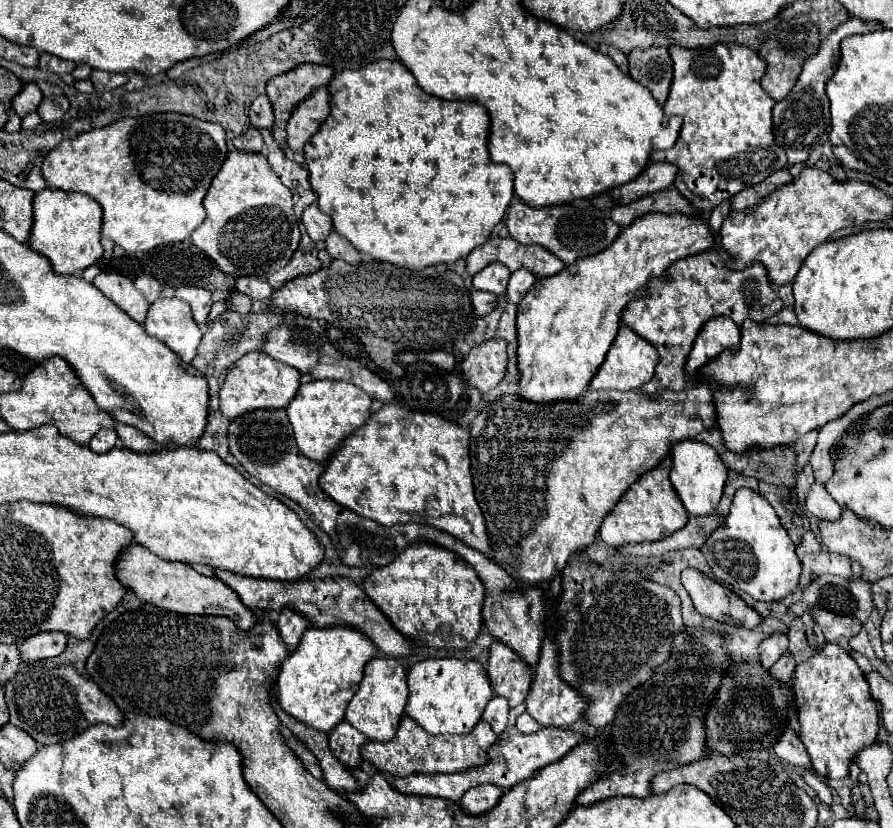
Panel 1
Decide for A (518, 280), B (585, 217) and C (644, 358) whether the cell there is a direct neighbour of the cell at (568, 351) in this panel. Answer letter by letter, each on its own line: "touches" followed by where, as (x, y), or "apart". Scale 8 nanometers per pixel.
A: touches (527, 291)
B: touches (596, 253)
C: touches (605, 357)

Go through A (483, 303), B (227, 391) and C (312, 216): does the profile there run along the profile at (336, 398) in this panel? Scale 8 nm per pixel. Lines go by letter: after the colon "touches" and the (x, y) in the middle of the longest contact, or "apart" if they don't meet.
A: apart
B: touches (293, 396)
C: apart

